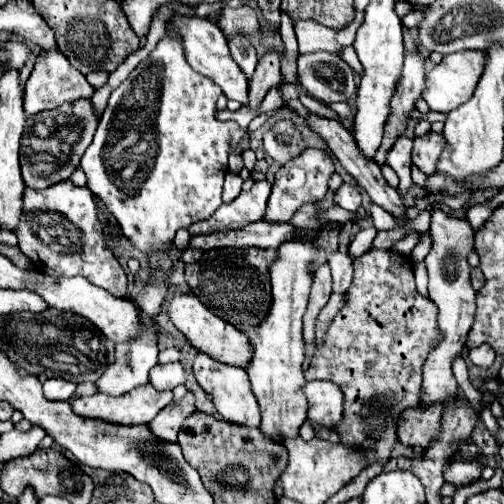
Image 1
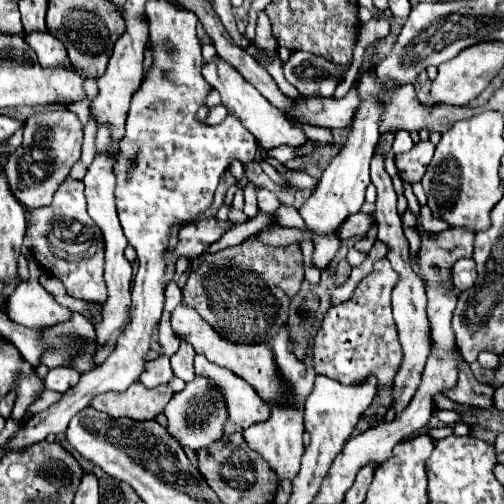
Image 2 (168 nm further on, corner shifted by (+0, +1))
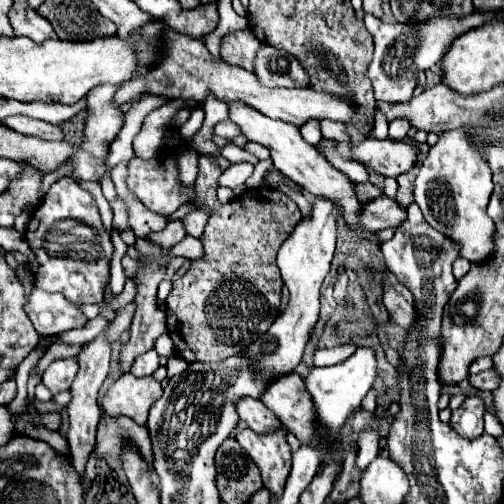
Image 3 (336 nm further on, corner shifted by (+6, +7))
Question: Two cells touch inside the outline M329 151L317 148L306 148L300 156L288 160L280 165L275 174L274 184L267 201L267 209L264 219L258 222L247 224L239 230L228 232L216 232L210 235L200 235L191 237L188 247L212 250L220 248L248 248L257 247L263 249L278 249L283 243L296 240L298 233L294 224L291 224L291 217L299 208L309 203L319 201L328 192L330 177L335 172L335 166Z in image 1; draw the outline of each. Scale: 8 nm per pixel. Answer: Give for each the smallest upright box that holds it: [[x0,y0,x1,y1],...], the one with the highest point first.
[[264,148,335,222],[188,219,298,251]]

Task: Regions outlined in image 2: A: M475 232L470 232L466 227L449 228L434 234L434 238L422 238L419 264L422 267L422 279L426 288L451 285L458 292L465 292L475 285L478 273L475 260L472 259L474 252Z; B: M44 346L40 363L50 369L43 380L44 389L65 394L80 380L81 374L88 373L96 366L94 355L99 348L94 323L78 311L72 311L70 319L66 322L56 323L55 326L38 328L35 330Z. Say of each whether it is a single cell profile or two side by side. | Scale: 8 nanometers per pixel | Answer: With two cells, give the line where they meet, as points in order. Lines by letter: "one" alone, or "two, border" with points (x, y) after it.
A: two, border (471, 258), (460, 258), (451, 267), (450, 282), (452, 284)
B: two, border (50, 370), (64, 365), (74, 368), (80, 374)

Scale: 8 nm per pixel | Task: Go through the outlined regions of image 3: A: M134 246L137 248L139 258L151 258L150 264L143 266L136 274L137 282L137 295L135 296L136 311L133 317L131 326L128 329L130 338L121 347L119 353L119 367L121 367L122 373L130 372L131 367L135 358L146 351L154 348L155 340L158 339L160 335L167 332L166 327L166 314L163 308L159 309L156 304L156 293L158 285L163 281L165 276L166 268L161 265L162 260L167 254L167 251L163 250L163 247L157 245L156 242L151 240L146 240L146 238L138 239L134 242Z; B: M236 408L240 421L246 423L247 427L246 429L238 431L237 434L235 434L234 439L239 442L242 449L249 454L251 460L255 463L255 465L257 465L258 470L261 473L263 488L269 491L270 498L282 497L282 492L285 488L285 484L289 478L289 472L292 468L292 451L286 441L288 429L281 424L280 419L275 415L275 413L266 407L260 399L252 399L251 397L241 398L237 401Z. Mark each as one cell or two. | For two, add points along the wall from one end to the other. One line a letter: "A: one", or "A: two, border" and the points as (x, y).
A: one
B: two, border (247, 427), (261, 433), (277, 429), (282, 429), (286, 433)

